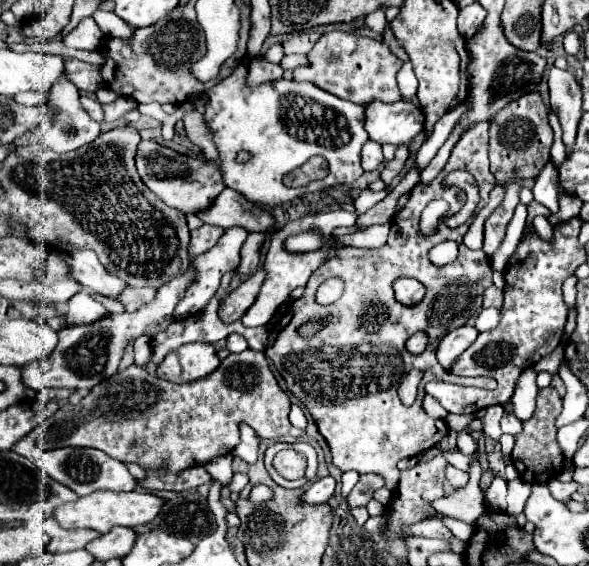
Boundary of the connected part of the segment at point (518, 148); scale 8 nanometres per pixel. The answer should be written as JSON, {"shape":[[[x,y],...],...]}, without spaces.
{"shape":[[[529,93],[509,103],[489,121],[489,159],[491,171],[497,183],[507,183],[511,179],[537,177],[541,167],[549,161],[549,149],[553,143],[553,129],[547,119],[547,107],[539,93]]]}

